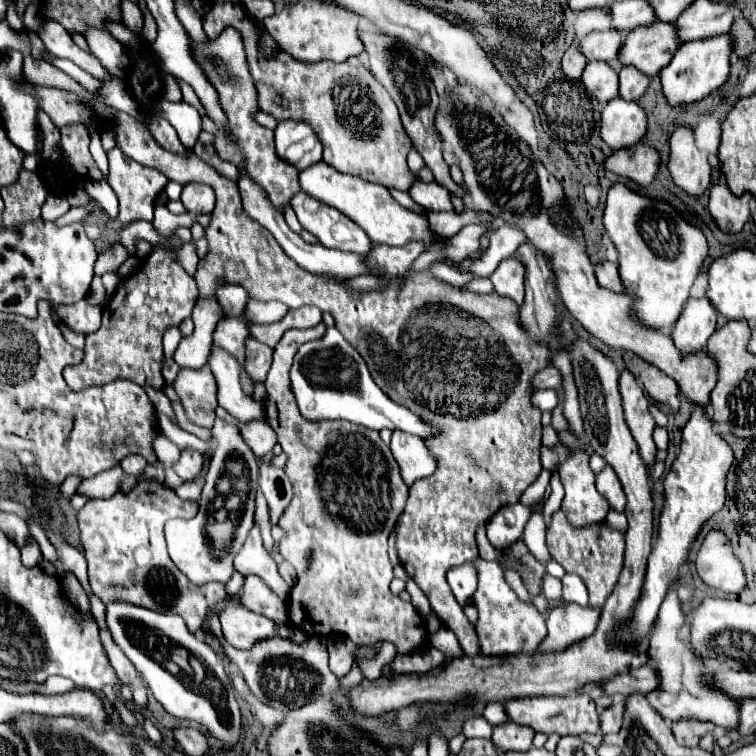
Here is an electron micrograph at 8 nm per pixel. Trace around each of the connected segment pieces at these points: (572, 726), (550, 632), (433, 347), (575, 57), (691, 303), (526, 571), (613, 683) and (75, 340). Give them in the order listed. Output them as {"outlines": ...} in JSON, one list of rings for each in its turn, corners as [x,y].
{"outlines":[[[[571,693],[569,697],[521,697],[509,699],[505,703],[505,713],[509,721],[531,727],[535,733],[557,733],[557,735],[583,735],[599,733],[599,713],[593,699],[587,693]]],[[[569,603],[565,607],[557,607],[547,615],[547,637],[539,645],[539,653],[563,651],[577,641],[589,637],[599,621],[599,609],[581,607],[577,603]]],[[[27,85],[25,89],[37,101],[39,109],[43,109],[51,117],[56,127],[75,123],[86,124],[89,121],[91,129],[101,129],[99,123],[103,121],[107,129],[115,131],[117,147],[133,161],[161,171],[169,181],[177,181],[183,187],[193,181],[213,187],[217,195],[217,205],[215,205],[213,219],[209,227],[205,229],[209,251],[205,259],[199,261],[197,273],[195,273],[201,299],[215,297],[219,283],[233,283],[233,285],[241,285],[249,293],[249,297],[255,301],[281,301],[289,305],[289,309],[315,305],[323,311],[329,311],[335,319],[335,327],[365,359],[373,381],[395,403],[407,409],[413,409],[413,413],[417,413],[419,417],[425,417],[425,421],[435,421],[437,429],[445,429],[445,437],[435,437],[433,441],[425,441],[429,445],[429,451],[433,451],[433,455],[439,461],[437,473],[433,473],[431,477],[419,479],[411,485],[405,513],[401,515],[397,523],[395,549],[407,575],[427,595],[437,619],[455,633],[465,655],[479,653],[479,641],[477,641],[475,629],[465,617],[463,607],[455,601],[447,585],[445,573],[451,567],[463,565],[477,557],[475,529],[481,523],[487,523],[503,505],[517,503],[521,493],[539,477],[543,469],[539,461],[541,413],[537,413],[537,409],[529,405],[529,397],[533,393],[533,389],[529,389],[529,377],[533,377],[533,373],[549,365],[549,349],[541,349],[541,345],[533,345],[533,341],[525,337],[521,325],[517,325],[519,305],[513,305],[513,301],[505,301],[505,297],[497,297],[497,293],[479,295],[479,293],[465,291],[461,287],[447,285],[431,277],[427,271],[413,273],[411,271],[413,261],[425,251],[425,245],[421,245],[421,241],[409,241],[403,247],[389,247],[389,245],[373,243],[367,255],[367,263],[369,267],[377,269],[375,273],[377,277],[383,277],[383,275],[389,279],[405,277],[401,285],[389,283],[385,289],[379,289],[379,291],[357,291],[357,289],[347,287],[345,279],[341,277],[309,273],[301,269],[291,257],[287,257],[285,251],[277,245],[277,241],[273,241],[273,235],[261,225],[257,225],[257,221],[253,221],[243,211],[237,183],[219,175],[213,167],[201,161],[193,151],[185,155],[177,155],[177,153],[163,149],[151,135],[147,123],[137,121],[135,117],[123,111],[109,109],[109,115],[101,119],[81,97],[77,97],[71,91],[49,89],[49,87],[39,87],[39,85]]],[[[571,45],[565,55],[563,55],[563,61],[561,61],[561,69],[563,73],[573,79],[573,81],[579,81],[581,79],[581,73],[585,69],[585,57],[581,57],[581,53],[577,53],[577,45]]],[[[691,297],[671,331],[671,339],[681,355],[693,355],[703,351],[709,337],[715,333],[715,321],[717,311],[713,309],[713,305],[709,305],[705,297]]],[[[523,539],[515,541],[509,547],[503,547],[499,563],[501,563],[503,569],[517,571],[519,577],[523,579],[527,591],[533,597],[537,597],[541,593],[541,581],[543,581],[543,575],[545,575],[545,567],[529,553]]],[[[648,662],[647,665],[641,665],[639,669],[629,669],[625,673],[615,675],[611,681],[603,683],[603,689],[607,695],[633,695],[633,693],[651,693],[659,687],[659,673],[656,667]]],[[[60,324],[61,331],[67,342],[75,348],[83,349],[85,345],[85,336],[71,331],[66,325]]]]}

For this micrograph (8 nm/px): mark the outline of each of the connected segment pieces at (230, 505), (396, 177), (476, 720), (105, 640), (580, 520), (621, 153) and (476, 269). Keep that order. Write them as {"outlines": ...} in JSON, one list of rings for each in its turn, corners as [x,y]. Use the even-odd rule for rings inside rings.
{"outlines":[[[[215,419],[215,425],[211,429],[213,439],[215,439],[215,453],[211,459],[211,467],[207,473],[207,483],[203,487],[201,493],[201,501],[199,501],[199,513],[185,521],[185,519],[171,519],[165,523],[165,539],[167,539],[167,553],[171,557],[171,561],[187,575],[187,579],[195,585],[203,585],[209,581],[217,581],[217,583],[227,583],[233,575],[233,559],[235,555],[241,551],[247,533],[253,527],[253,509],[255,509],[255,489],[257,489],[257,475],[259,475],[259,467],[257,467],[257,459],[253,455],[253,451],[243,443],[239,429]]],[[[213,3],[213,13],[203,21],[207,37],[217,39],[225,27],[241,33],[261,111],[273,115],[279,123],[285,119],[309,123],[323,145],[323,161],[333,169],[371,183],[409,191],[409,185],[415,181],[415,175],[407,167],[407,153],[411,149],[409,135],[401,125],[393,99],[359,59],[353,57],[345,63],[301,63],[287,57],[285,51],[279,51],[273,59],[265,59],[259,47],[259,29],[245,9],[239,3]],[[335,81],[339,81],[339,91],[335,91]]],[[[469,717],[463,723],[463,731],[465,737],[477,737],[477,739],[489,739],[491,737],[491,725],[483,719],[483,717]]],[[[109,629],[100,630],[100,639],[105,647],[111,666],[114,668],[117,676],[124,684],[134,686],[137,678],[137,671],[126,655],[121,651],[113,641]]],[[[585,449],[569,451],[569,457],[559,467],[559,477],[565,487],[561,511],[573,527],[605,521],[609,503],[595,489],[595,473],[589,467],[589,453]]],[[[637,143],[633,149],[619,149],[605,159],[605,169],[619,177],[625,177],[639,187],[647,187],[659,169],[659,153],[645,145]]],[[[509,225],[509,229],[499,227],[491,235],[491,245],[483,253],[481,259],[477,259],[477,261],[465,259],[463,263],[453,265],[453,267],[463,269],[463,271],[471,271],[471,273],[475,273],[475,277],[489,277],[503,259],[511,257],[517,251],[517,247],[521,243],[525,243],[525,235],[521,231],[517,231],[517,227],[511,227],[511,225]]]]}

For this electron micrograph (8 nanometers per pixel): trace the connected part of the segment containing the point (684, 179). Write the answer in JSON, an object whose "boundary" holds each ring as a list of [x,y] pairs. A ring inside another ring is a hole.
{"boundary":[[[679,127],[673,133],[667,169],[673,183],[689,197],[701,197],[711,183],[711,165],[707,157],[707,151],[695,147],[689,127]]]}

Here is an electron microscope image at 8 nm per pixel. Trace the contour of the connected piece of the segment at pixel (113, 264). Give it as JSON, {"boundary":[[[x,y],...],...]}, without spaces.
{"boundary":[[[115,243],[108,248],[104,253],[98,255],[94,266],[94,274],[97,277],[102,277],[105,273],[115,271],[127,259],[125,249],[119,243]]]}

